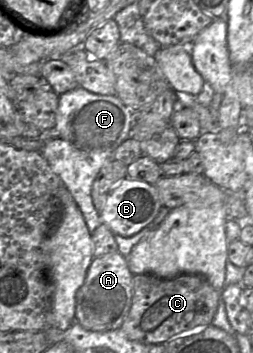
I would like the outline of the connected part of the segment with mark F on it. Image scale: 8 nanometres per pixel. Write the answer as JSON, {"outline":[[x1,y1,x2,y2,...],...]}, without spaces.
{"outline":[[78,86,59,95,55,126,37,138,44,142,42,155,77,203,90,233,102,223,92,200,93,182,115,149,130,137,134,123,134,111,116,95,95,94]]}

